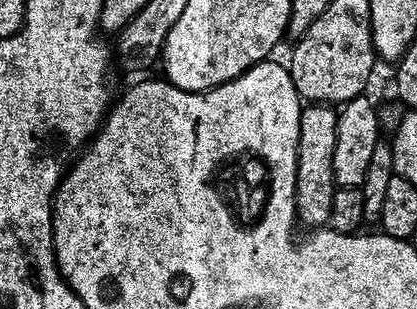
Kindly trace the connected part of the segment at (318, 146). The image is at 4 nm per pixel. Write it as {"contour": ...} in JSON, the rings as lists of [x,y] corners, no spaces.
{"contour":[[[309,103],[302,108],[297,140],[297,199],[295,213],[309,227],[321,227],[330,220],[333,211],[335,178],[333,152],[337,134],[338,110],[329,103]]]}

